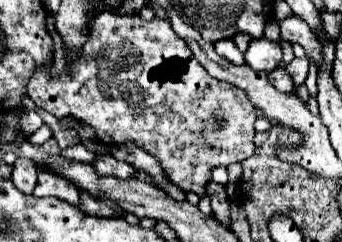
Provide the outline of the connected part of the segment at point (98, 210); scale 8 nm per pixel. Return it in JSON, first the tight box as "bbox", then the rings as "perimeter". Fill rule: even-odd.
{"bbox":[80,192,116,218],"perimeter":[[[82,192],[82,204],[80,204],[80,208],[82,208],[82,212],[86,212],[86,214],[90,214],[90,216],[104,216],[104,218],[110,218],[110,216],[116,214],[110,206],[102,204],[102,202],[96,200],[94,196],[86,196],[86,192]]]}

